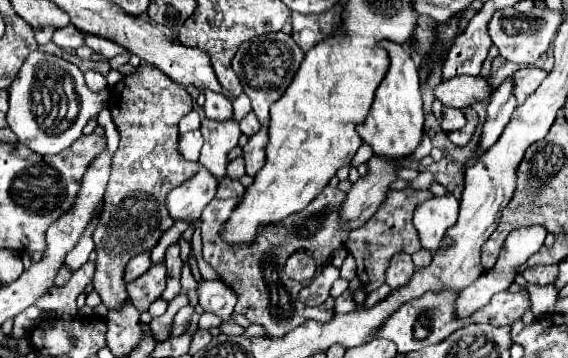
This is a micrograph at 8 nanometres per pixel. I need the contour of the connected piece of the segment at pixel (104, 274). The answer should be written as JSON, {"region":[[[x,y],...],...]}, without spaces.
{"region":[[[139,65],[135,73],[123,77],[111,89],[111,115],[119,129],[121,143],[111,161],[111,177],[105,189],[103,211],[93,233],[97,251],[97,271],[93,287],[107,309],[127,303],[123,269],[129,259],[151,251],[159,237],[173,225],[165,197],[199,171],[199,163],[183,159],[177,151],[177,123],[193,109],[193,99],[185,87],[173,83],[153,65]]]}

